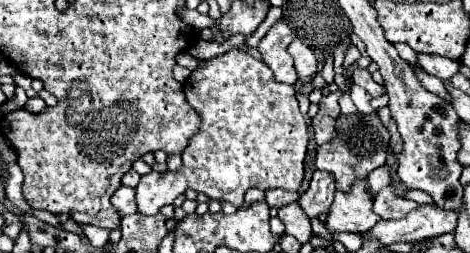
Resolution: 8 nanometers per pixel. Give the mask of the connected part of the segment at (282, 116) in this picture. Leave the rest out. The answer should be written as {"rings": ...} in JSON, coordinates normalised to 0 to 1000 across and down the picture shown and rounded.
{"rings":[[[494,186],[485,209],[451,225],[430,265],[421,265],[391,320],[391,375],[400,415],[409,415],[409,431],[430,470],[426,518],[409,534],[400,581],[387,597],[387,660],[379,676],[353,676],[353,684],[323,676],[298,708],[289,739],[294,842],[332,850],[340,818],[366,810],[379,771],[396,763],[396,747],[434,763],[447,787],[481,794],[502,826],[515,818],[519,763],[532,739],[549,739],[557,755],[583,739],[617,755],[638,747],[638,723],[647,708],[647,621],[660,549],[660,502],[634,431],[626,344],[591,328],[566,249],[540,233],[511,186]]]}

